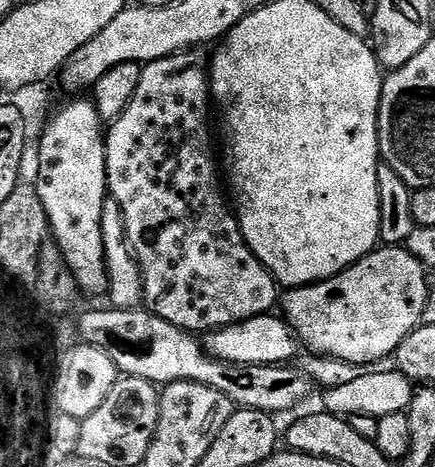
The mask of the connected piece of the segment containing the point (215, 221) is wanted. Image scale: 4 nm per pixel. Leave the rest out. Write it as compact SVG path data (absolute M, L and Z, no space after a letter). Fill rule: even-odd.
M186 52L173 54L163 60L147 62L141 66L139 84L131 96L125 110L112 119L105 135L105 171L109 181L109 194L112 201L119 204L121 215L125 221L125 239L129 242L129 249L132 250L137 260L137 267L141 270L141 293L144 305L150 314L159 316L171 324L175 324L180 330L190 332L208 332L218 330L231 324L239 324L243 320L251 320L260 314L268 314L278 305L279 283L273 279L273 274L263 268L263 264L251 252L247 240L243 240L243 232L237 223L237 215L231 209L227 201L226 191L223 189L223 182L217 179L217 166L213 163L213 142L209 139L209 102L211 103L211 91L209 89L209 75L207 73L207 58L201 52Z

